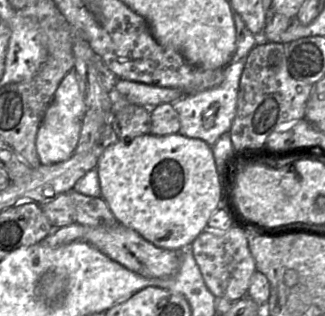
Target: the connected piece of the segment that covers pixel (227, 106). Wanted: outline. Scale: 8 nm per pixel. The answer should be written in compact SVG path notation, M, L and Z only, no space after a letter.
M245 59L231 62L225 67L224 81L219 86L185 95L171 103L179 114L181 135L200 139L212 146L223 134L229 133L236 116L239 83L244 65Z

